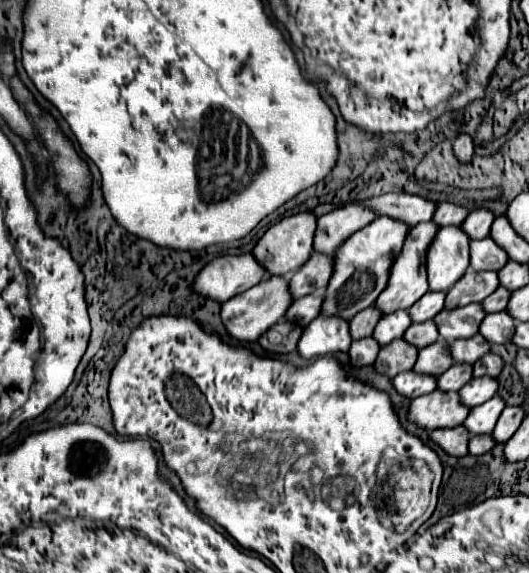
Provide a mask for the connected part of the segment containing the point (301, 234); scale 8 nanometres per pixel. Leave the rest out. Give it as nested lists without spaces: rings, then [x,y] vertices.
[[[299,212],[295,216],[283,218],[281,222],[273,224],[261,240],[253,248],[255,260],[263,266],[265,274],[269,272],[271,276],[289,276],[289,272],[299,270],[307,262],[307,258],[313,252],[313,236],[315,236],[315,216],[309,212]]]

